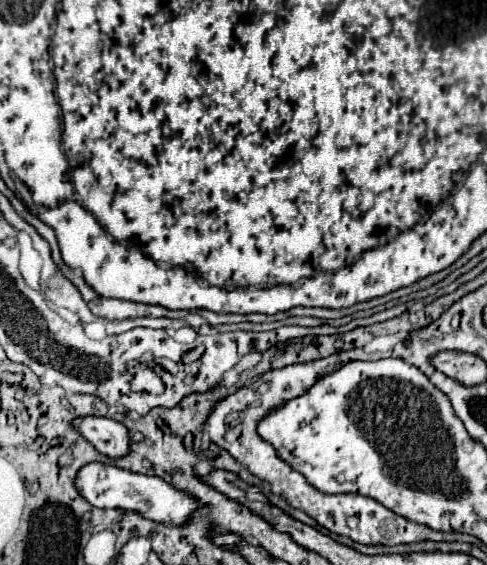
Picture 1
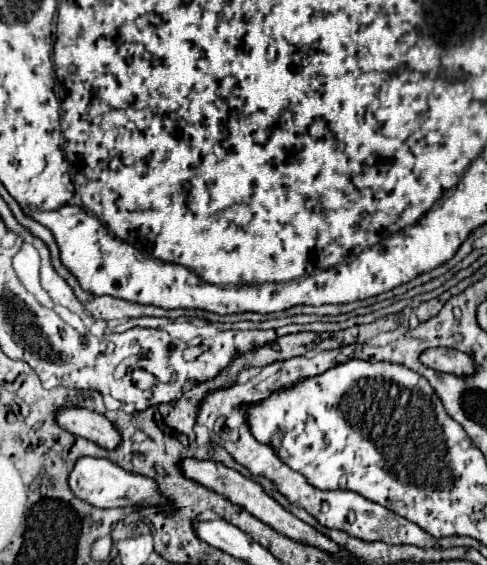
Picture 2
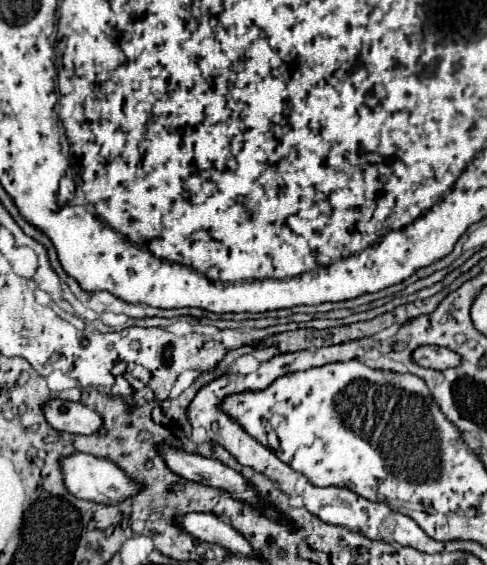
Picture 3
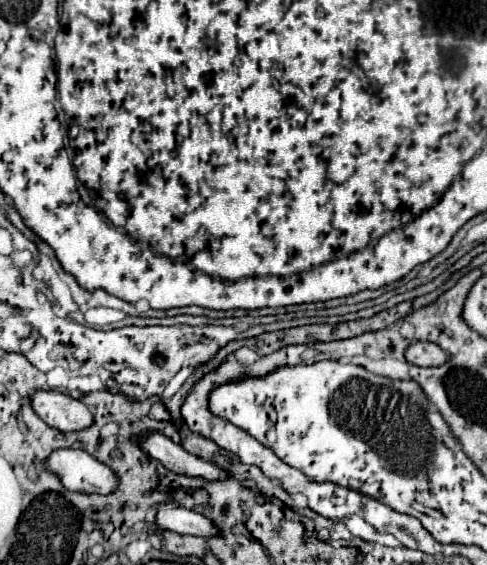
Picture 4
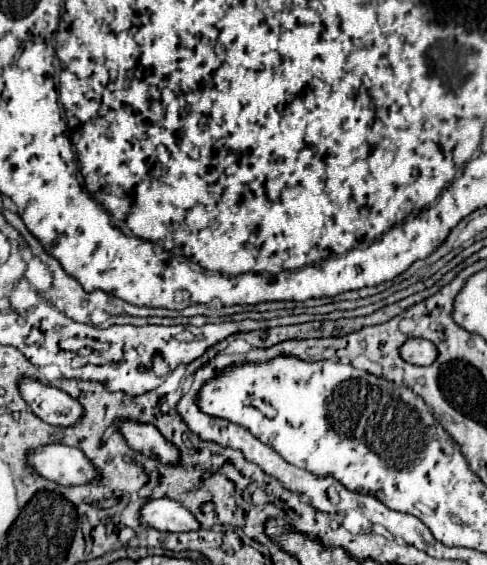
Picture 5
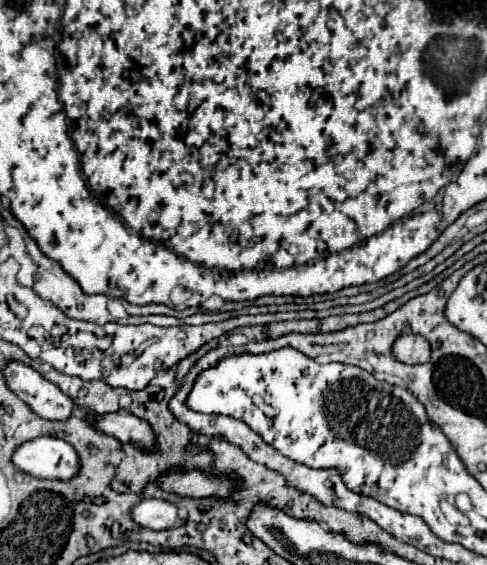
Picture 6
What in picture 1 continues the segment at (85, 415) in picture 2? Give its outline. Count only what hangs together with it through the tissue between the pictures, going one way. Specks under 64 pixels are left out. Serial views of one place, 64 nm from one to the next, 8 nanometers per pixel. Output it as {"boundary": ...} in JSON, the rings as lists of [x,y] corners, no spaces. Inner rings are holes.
{"boundary":[[[86,416],[86,418],[76,418],[74,426],[82,432],[86,440],[90,440],[96,450],[112,460],[122,458],[130,450],[130,432],[124,424],[102,418],[102,416]]]}

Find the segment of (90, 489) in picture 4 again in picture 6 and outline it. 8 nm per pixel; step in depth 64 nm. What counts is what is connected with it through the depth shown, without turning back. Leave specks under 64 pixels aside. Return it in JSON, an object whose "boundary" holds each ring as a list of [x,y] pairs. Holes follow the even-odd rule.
{"boundary":[[[42,436],[22,444],[14,454],[12,462],[26,474],[48,478],[48,480],[72,480],[80,470],[78,452],[64,440]]]}

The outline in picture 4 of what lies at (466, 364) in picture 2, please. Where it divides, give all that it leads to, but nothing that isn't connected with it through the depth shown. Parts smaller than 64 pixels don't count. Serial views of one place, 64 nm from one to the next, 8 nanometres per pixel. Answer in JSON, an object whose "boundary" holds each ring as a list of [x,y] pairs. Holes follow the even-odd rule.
{"boundary":[[[416,342],[406,350],[406,360],[414,366],[442,366],[448,362],[448,354],[432,342]]]}

